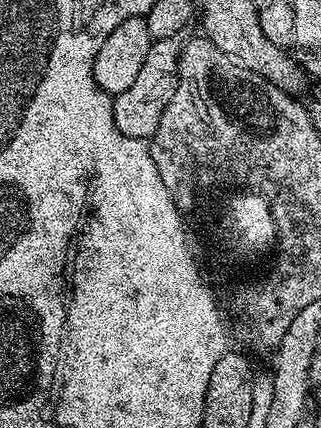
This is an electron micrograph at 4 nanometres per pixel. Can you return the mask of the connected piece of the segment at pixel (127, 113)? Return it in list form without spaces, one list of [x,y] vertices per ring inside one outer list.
[[[176,38],[150,42],[149,52],[143,61],[143,69],[139,69],[135,81],[113,99],[113,120],[117,128],[127,137],[149,141],[159,129],[163,109],[167,109],[177,88],[179,60],[183,55],[182,44],[177,43],[179,42]]]

